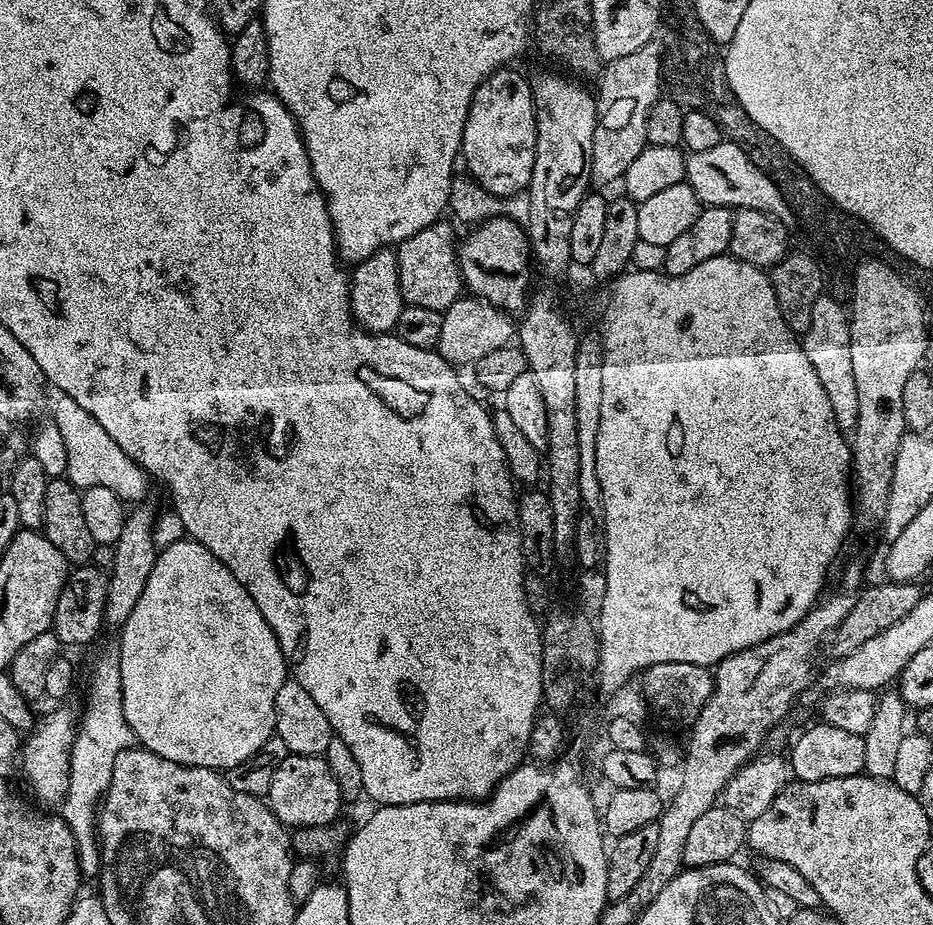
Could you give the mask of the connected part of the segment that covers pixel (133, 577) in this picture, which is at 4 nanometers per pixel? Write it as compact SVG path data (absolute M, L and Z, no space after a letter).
M136 506L136 508L127 513L125 518L125 526L122 527L122 534L118 538L118 542L111 549L112 552L112 572L110 571L110 575L108 576L108 593L106 594L106 610L104 611L104 624L107 627L112 627L113 630L119 629L126 622L126 618L130 618L130 610L134 610L134 605L138 603L138 598L142 598L142 590L146 590L146 578L150 578L150 570L154 570L154 562L156 561L158 555L158 549L156 543L154 542L154 534L152 533L153 527L156 523L157 513L155 511L151 512L148 508L140 508L144 506Z

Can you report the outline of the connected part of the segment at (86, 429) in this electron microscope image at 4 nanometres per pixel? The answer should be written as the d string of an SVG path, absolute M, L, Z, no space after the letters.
M61 395L59 399L58 427L62 442L66 442L66 479L81 490L105 488L114 490L114 494L118 494L118 498L125 502L143 501L140 499L147 494L148 484L150 485L146 473L124 453L122 446L114 442L114 438L110 438L110 434L106 434L106 430L102 430L102 426L98 426L98 422L94 422L94 418L90 418L90 414L86 414L86 410L82 410L82 406L78 406L78 402L74 402L74 398Z

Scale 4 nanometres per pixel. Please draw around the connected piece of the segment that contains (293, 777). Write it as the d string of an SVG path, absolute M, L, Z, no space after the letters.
M289 756L274 773L266 803L280 823L289 830L298 828L326 828L340 812L342 801L338 794L338 782L330 774L330 766L323 756Z

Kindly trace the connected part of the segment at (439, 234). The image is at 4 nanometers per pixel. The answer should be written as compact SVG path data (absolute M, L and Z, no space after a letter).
M437 222L410 234L395 249L398 262L398 282L405 305L426 306L426 310L445 312L459 300L464 288L460 277L460 258L457 252L458 236L445 222Z

